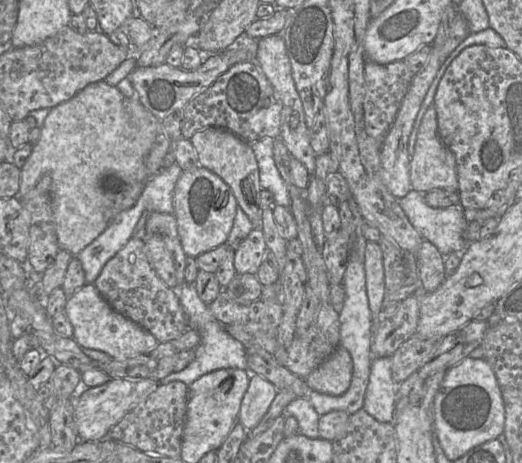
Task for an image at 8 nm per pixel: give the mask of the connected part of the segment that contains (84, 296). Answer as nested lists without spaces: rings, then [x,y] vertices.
[[[85,283],[67,299],[64,313],[73,326],[73,338],[81,348],[101,350],[112,359],[125,360],[153,350],[159,343],[155,336],[114,311],[94,284]]]

